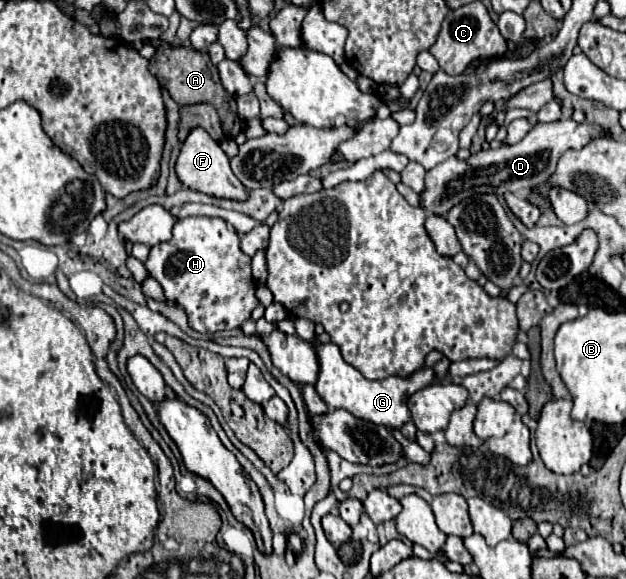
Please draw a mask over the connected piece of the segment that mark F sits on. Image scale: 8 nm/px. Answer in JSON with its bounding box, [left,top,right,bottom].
[175,127,249,201]

